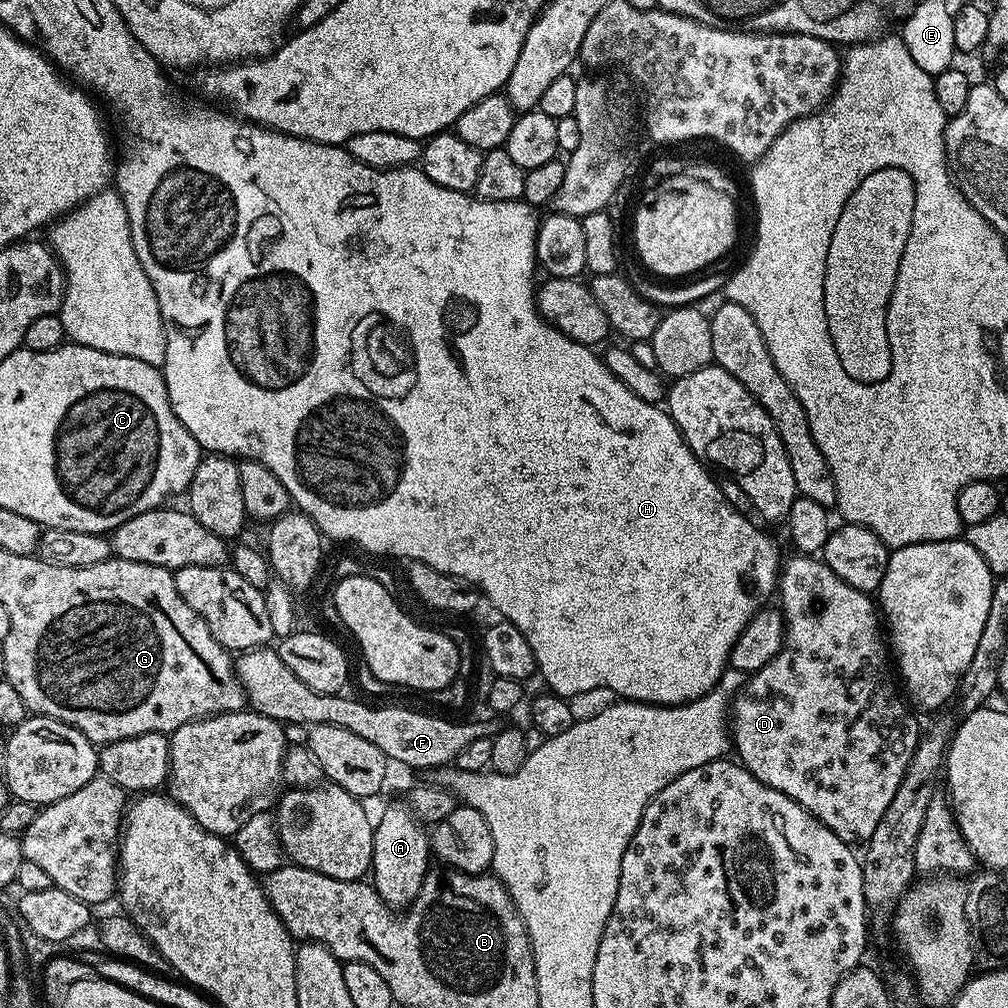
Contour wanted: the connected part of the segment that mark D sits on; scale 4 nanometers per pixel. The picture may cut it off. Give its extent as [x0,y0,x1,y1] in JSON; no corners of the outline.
[730,555,922,842]

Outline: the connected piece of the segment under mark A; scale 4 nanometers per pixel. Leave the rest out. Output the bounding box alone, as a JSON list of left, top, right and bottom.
[370,807,430,910]

